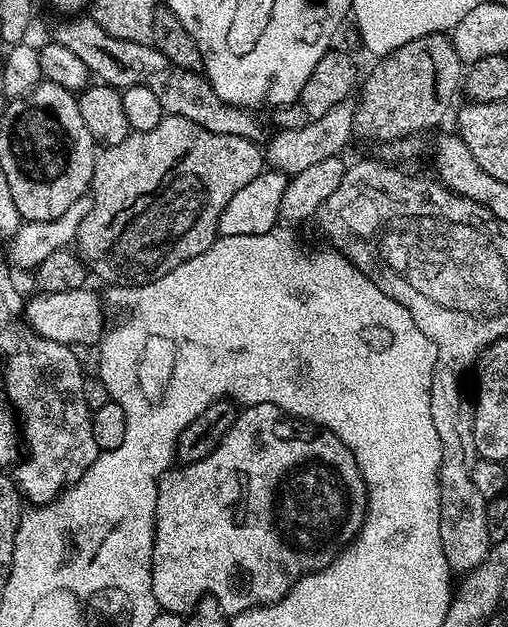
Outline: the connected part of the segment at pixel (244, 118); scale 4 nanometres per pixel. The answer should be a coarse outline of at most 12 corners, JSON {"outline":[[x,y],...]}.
{"outline":[[93,17],[55,28],[99,83],[152,88],[166,114],[261,139],[259,115],[220,100],[199,71]]}

